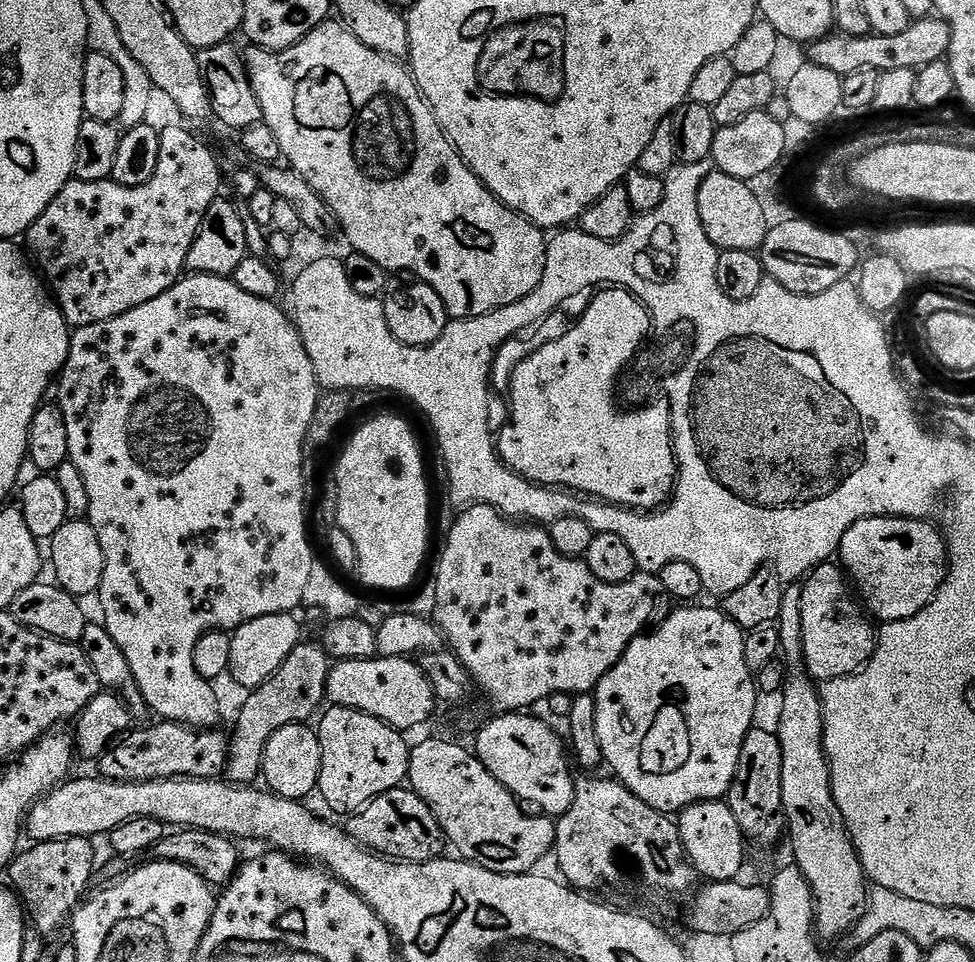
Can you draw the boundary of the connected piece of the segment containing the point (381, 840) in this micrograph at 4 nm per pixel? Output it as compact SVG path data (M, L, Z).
M401 786L382 794L377 800L371 800L360 811L351 813L346 820L346 831L356 839L361 848L369 849L385 858L413 864L425 864L428 860L437 859L446 848L446 837L440 829L439 822L434 818L430 806L411 787Z

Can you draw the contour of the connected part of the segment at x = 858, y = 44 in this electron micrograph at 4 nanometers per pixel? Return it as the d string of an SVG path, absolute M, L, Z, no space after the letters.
M933 14L913 19L910 27L902 30L902 34L873 34L862 38L829 34L807 45L806 52L811 64L822 66L825 70L834 70L834 74L843 78L862 70L882 73L886 70L925 68L930 66L930 62L938 62L947 57L951 37L952 31L948 23Z

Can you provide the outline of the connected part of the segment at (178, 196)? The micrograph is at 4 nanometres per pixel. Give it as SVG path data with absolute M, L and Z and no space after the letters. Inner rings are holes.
M164 128L160 133L160 138L161 154L158 157L158 168L145 185L127 188L116 184L111 178L98 182L86 182L73 178L61 190L58 198L54 198L54 202L50 202L50 206L46 206L42 218L38 218L38 222L34 222L34 226L26 233L26 241L28 240L29 246L32 247L31 255L34 260L34 255L36 255L35 263L38 268L38 263L40 263L39 271L42 273L43 279L50 285L51 291L58 301L58 307L64 313L64 319L73 329L90 326L94 322L106 322L106 318L118 318L118 314L126 314L126 310L134 310L134 306L142 306L142 302L150 302L154 298L158 298L158 294L173 288L177 280L185 275L190 246L194 246L194 238L200 233L200 227L210 206L221 195L220 164L216 161L215 154L188 128Z

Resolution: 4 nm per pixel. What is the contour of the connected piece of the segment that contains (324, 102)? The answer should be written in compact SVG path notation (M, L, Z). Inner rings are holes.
M325 22L306 34L293 46L281 52L270 52L255 46L246 52L248 77L254 86L254 94L258 94L258 106L262 106L264 115L262 123L270 126L271 132L278 138L281 157L287 167L297 172L330 206L336 218L339 231L344 231L348 239L349 249L378 262L389 274L396 272L413 272L415 279L422 284L429 284L442 298L449 317L453 320L478 318L482 314L490 314L502 306L510 306L514 302L522 302L542 282L542 274L546 270L546 254L548 240L545 233L532 221L508 208L485 184L470 170L470 166L457 152L448 135L436 120L432 107L429 106L420 91L411 71L401 61L384 56L378 50L370 50L370 46L362 46L358 38L349 28L339 22Z

